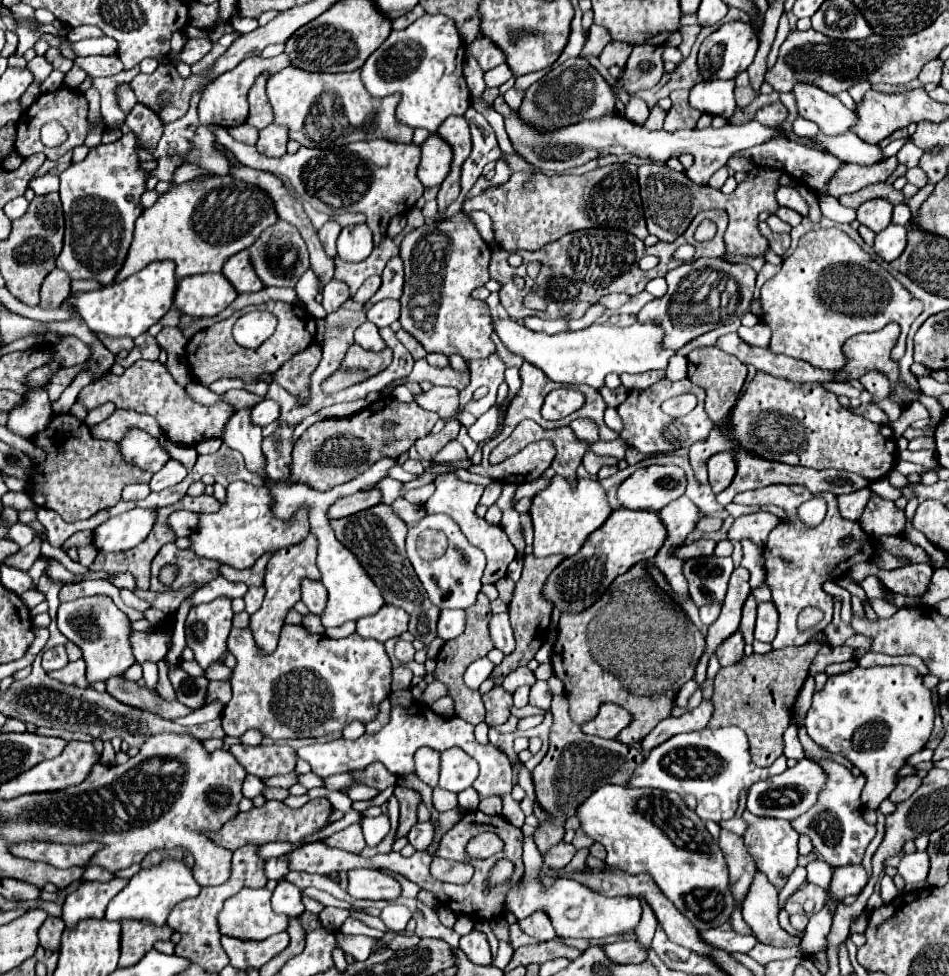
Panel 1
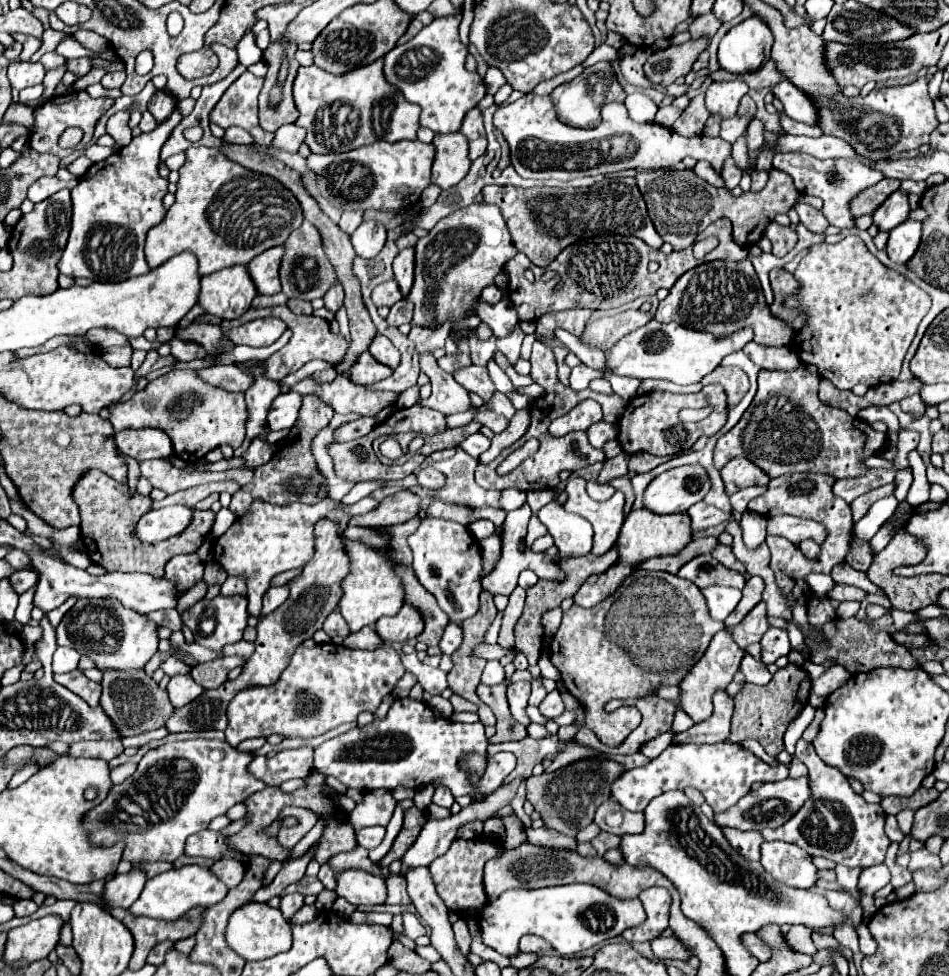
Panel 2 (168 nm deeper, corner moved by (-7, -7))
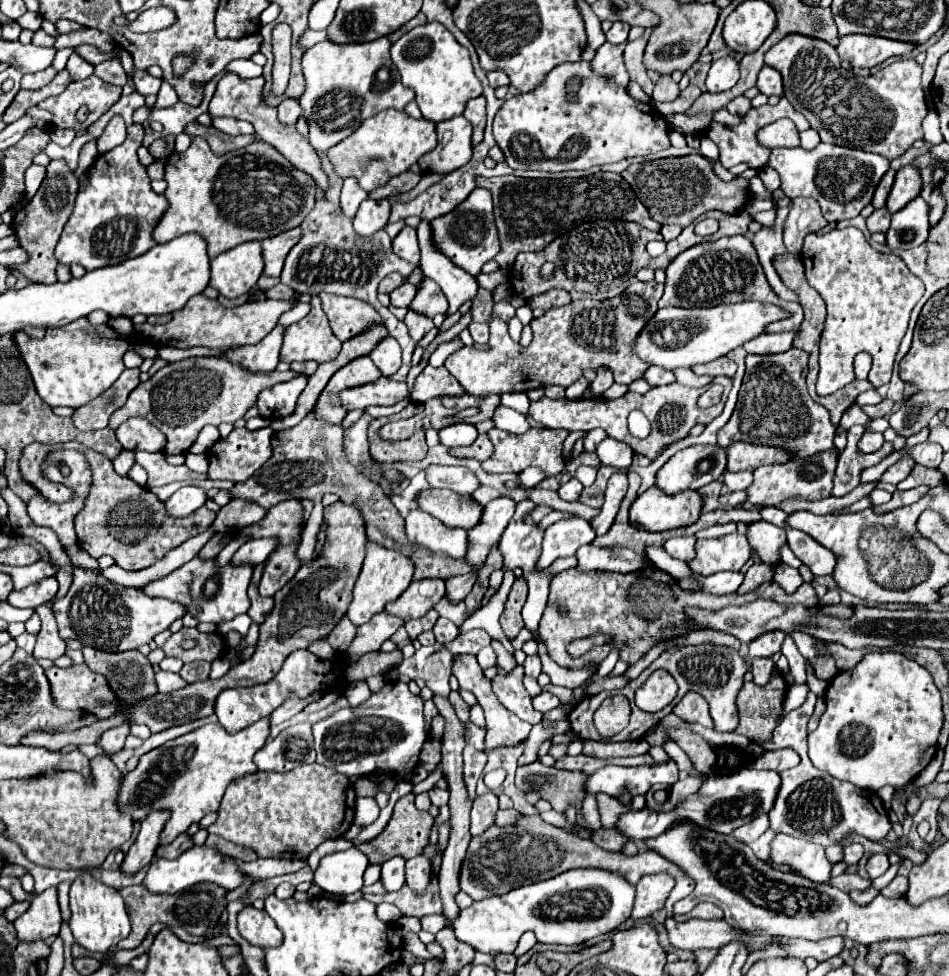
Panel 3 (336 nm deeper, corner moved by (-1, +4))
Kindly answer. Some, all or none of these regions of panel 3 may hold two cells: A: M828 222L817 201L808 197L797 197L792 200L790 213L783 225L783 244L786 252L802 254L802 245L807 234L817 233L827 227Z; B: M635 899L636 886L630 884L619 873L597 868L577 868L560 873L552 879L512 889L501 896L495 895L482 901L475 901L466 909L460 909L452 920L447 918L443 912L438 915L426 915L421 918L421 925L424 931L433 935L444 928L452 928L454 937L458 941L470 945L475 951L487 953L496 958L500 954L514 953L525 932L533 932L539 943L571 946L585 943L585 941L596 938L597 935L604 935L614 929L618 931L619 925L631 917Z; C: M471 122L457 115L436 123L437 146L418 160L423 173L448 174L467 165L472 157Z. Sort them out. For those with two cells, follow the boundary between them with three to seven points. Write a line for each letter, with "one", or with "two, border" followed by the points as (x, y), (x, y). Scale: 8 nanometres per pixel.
A: one
B: one
C: one

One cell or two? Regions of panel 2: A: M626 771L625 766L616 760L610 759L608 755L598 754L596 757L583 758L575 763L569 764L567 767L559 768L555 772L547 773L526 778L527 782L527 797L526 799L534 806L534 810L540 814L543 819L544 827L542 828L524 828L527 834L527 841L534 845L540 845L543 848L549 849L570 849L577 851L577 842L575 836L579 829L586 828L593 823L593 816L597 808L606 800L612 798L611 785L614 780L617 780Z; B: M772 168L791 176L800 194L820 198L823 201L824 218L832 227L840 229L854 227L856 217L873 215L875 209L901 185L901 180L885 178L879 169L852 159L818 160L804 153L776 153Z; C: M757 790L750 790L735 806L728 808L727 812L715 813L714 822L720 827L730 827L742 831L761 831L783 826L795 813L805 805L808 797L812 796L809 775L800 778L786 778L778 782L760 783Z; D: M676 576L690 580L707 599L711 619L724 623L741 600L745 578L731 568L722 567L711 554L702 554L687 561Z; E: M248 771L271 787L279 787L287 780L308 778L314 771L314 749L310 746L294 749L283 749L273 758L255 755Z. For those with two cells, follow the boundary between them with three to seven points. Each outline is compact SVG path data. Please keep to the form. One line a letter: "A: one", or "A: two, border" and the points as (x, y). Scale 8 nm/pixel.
A: two, border (544, 827), (553, 828), (560, 833), (574, 837)
B: two, border (883, 179), (865, 187), (849, 202), (849, 212), (855, 217)
C: one
D: two, border (701, 589), (710, 585), (724, 585), (741, 590)
E: one

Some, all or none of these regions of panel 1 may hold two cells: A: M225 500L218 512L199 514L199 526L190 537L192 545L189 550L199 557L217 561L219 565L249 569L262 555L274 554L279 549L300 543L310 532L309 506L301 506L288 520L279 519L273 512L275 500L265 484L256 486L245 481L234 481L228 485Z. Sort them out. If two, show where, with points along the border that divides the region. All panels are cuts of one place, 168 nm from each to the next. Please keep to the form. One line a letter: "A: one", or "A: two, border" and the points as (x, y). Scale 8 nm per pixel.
A: one

